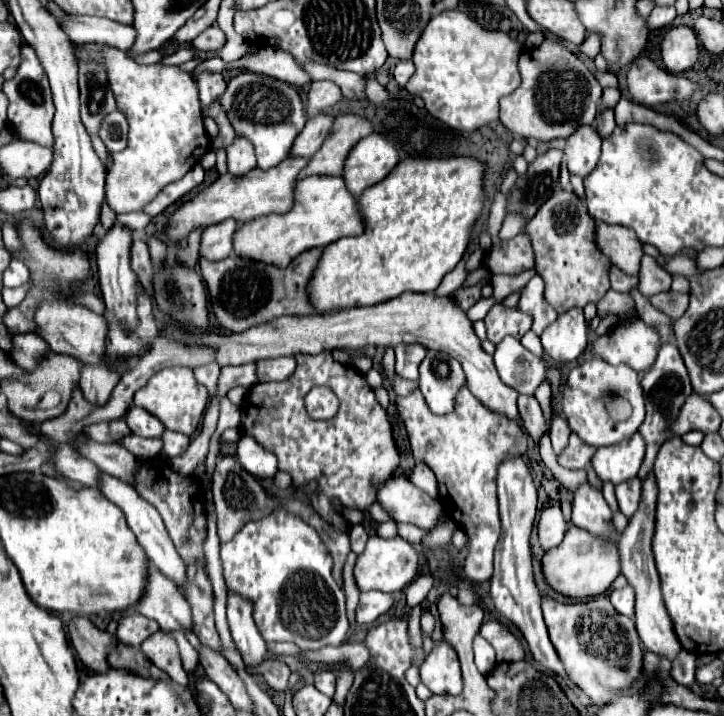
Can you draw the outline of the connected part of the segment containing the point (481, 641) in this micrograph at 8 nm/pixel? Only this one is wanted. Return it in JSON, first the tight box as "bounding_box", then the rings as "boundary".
{"bounding_box":[473,634,495,674],"boundary":[[[479,634],[479,636],[475,638],[473,648],[475,648],[475,658],[477,658],[477,668],[479,668],[483,674],[489,674],[489,670],[491,670],[493,664],[495,664],[495,650],[493,650],[493,646]]]}

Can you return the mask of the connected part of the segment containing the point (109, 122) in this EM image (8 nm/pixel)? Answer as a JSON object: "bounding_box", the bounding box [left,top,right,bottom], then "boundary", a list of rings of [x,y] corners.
{"bounding_box":[99,110,127,154],"boundary":[[[113,110],[103,118],[99,128],[99,138],[107,144],[111,154],[127,146],[127,120],[121,110]]]}

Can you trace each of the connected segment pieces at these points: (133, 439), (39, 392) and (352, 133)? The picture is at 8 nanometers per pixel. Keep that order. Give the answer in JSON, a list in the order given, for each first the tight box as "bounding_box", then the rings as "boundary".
[{"bounding_box":[119,434,163,460],"boundary":[[[129,434],[129,436],[123,438],[119,444],[123,444],[129,452],[133,452],[139,460],[153,458],[153,456],[157,456],[157,454],[161,452],[161,448],[163,448],[161,438],[149,440],[149,438],[139,438],[139,436],[135,436],[135,434]]]},{"bounding_box":[1,352,83,424],"boundary":[[[49,352],[47,358],[37,366],[37,370],[31,370],[25,376],[11,382],[5,380],[5,384],[1,384],[1,392],[7,396],[7,404],[13,414],[17,414],[23,420],[29,420],[31,424],[41,424],[65,412],[65,406],[69,404],[73,390],[79,386],[81,368],[83,362],[79,358]]]},{"bounding_box":[297,114,373,180],"boundary":[[[355,114],[339,116],[335,120],[329,136],[317,150],[317,154],[313,154],[313,158],[309,158],[307,166],[299,172],[297,180],[311,176],[311,174],[341,176],[349,150],[371,132],[373,132],[373,124],[367,118],[355,116]]]}]

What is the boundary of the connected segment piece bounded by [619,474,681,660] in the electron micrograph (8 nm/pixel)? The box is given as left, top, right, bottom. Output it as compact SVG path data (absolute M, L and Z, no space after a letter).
M653 474L643 482L643 498L637 514L629 520L629 526L621 532L619 536L619 560L621 560L621 574L627 578L627 582L633 586L637 594L637 604L635 604L635 620L637 620L637 632L641 636L643 646L649 652L655 652L659 656L665 656L669 660L675 660L675 656L681 650L681 644L675 636L671 618L667 614L663 596L661 596L661 582L659 582L659 572L655 566L653 550L651 550L651 540L653 540L653 530L655 530L655 508L657 508L657 484Z

